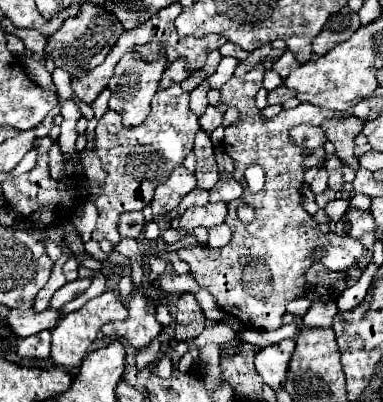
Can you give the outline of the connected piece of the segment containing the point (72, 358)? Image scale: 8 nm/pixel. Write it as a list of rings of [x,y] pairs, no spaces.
[[[106,290],[98,298],[88,300],[80,310],[70,312],[62,320],[58,320],[56,328],[52,330],[52,352],[50,352],[52,362],[56,366],[64,366],[64,368],[80,366],[80,362],[84,360],[90,344],[96,340],[96,334],[100,332],[102,324],[114,322],[114,320],[124,320],[126,316],[128,316],[128,308],[124,306],[124,302],[120,300],[116,290]]]

